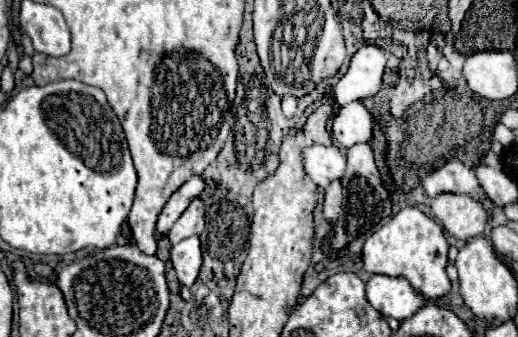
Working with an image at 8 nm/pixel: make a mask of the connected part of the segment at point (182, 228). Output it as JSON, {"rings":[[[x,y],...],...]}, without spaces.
{"rings":[[[200,198],[192,200],[190,206],[184,210],[184,214],[176,220],[176,224],[170,228],[168,238],[172,244],[178,244],[180,240],[194,236],[194,234],[202,234],[204,232],[204,204]]]}

